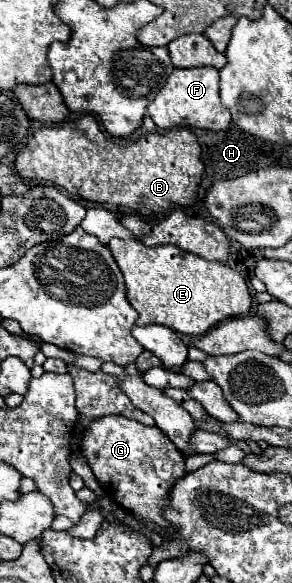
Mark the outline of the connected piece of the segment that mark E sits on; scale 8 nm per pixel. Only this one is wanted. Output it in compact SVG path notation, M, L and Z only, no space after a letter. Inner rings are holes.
M112 239L108 243L126 281L128 301L138 311L136 325L166 325L182 335L204 335L216 323L248 313L252 297L244 277L226 263L206 261L172 245L146 247L136 239Z

